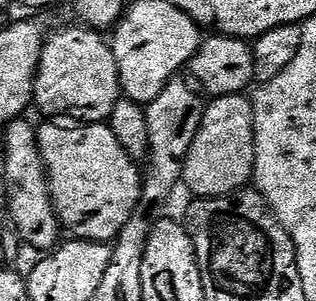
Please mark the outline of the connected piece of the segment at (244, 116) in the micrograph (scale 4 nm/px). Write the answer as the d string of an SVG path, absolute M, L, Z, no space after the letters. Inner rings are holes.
M238 94L235 96L219 96L210 99L205 105L205 113L203 114L203 122L199 134L195 134L195 142L191 142L191 150L187 150L187 158L185 159L185 175L183 177L184 187L189 187L194 197L212 198L214 196L230 196L233 192L240 192L252 181L253 167L255 166L255 130L253 129L253 102L248 95Z

